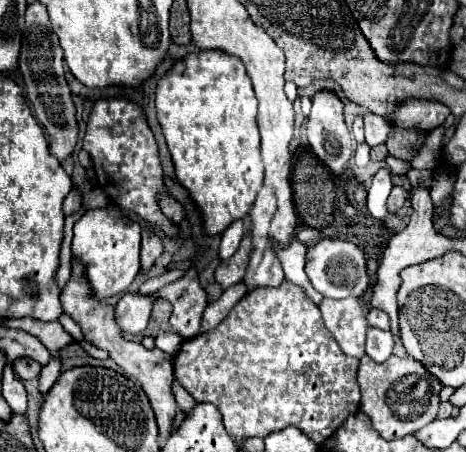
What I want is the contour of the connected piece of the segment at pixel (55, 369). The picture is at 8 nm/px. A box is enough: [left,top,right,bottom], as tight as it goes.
[39,357,61,395]

